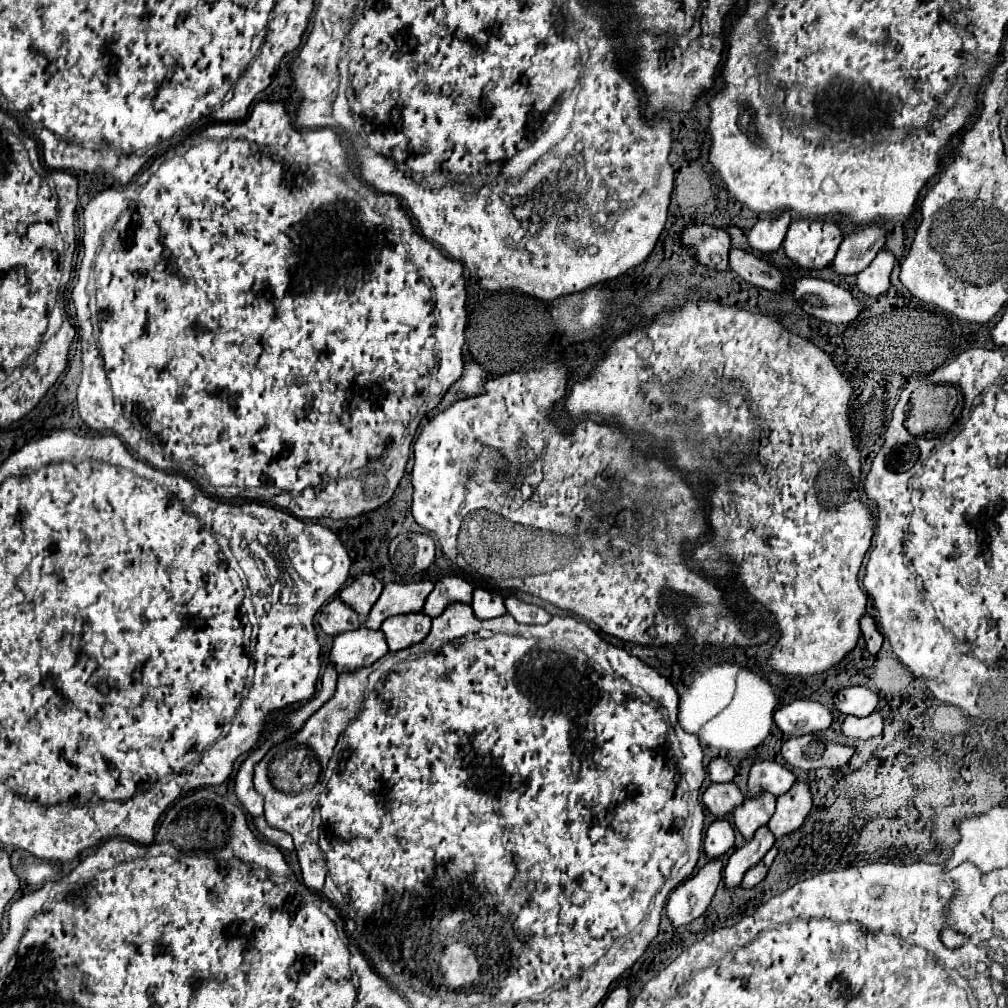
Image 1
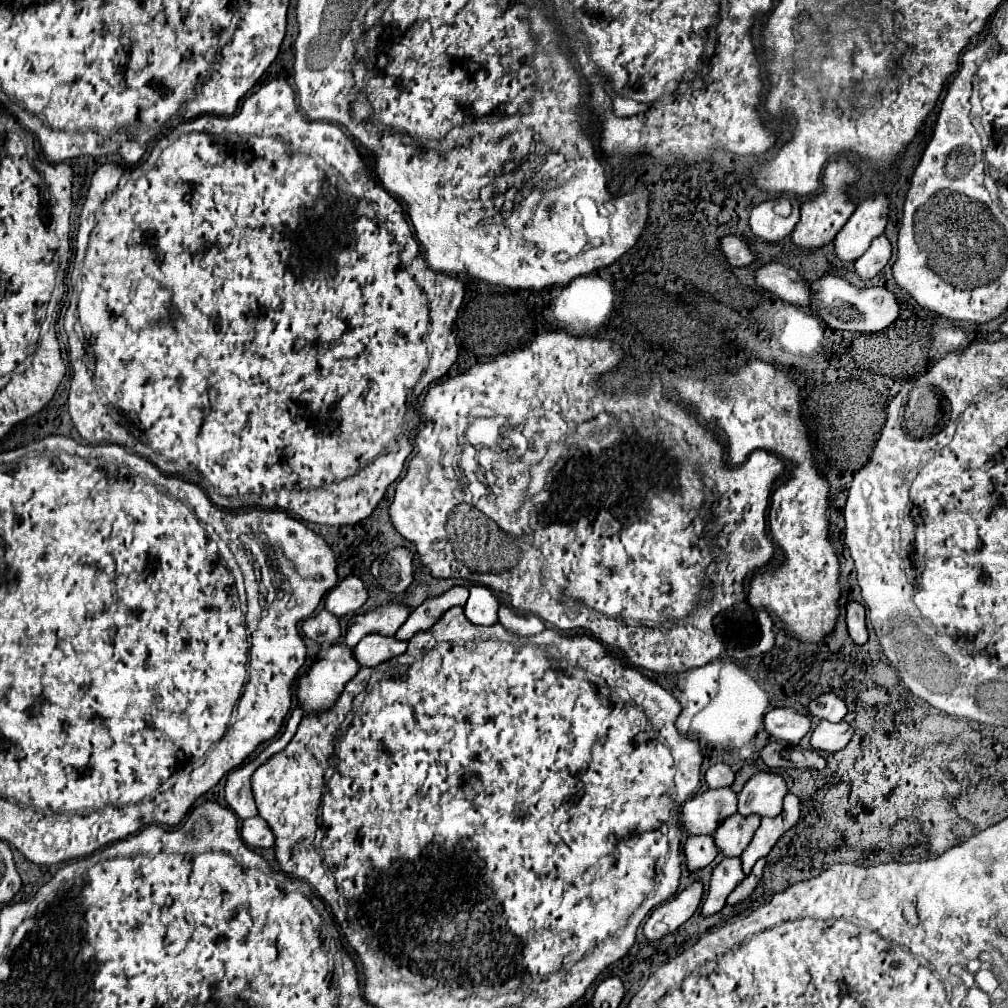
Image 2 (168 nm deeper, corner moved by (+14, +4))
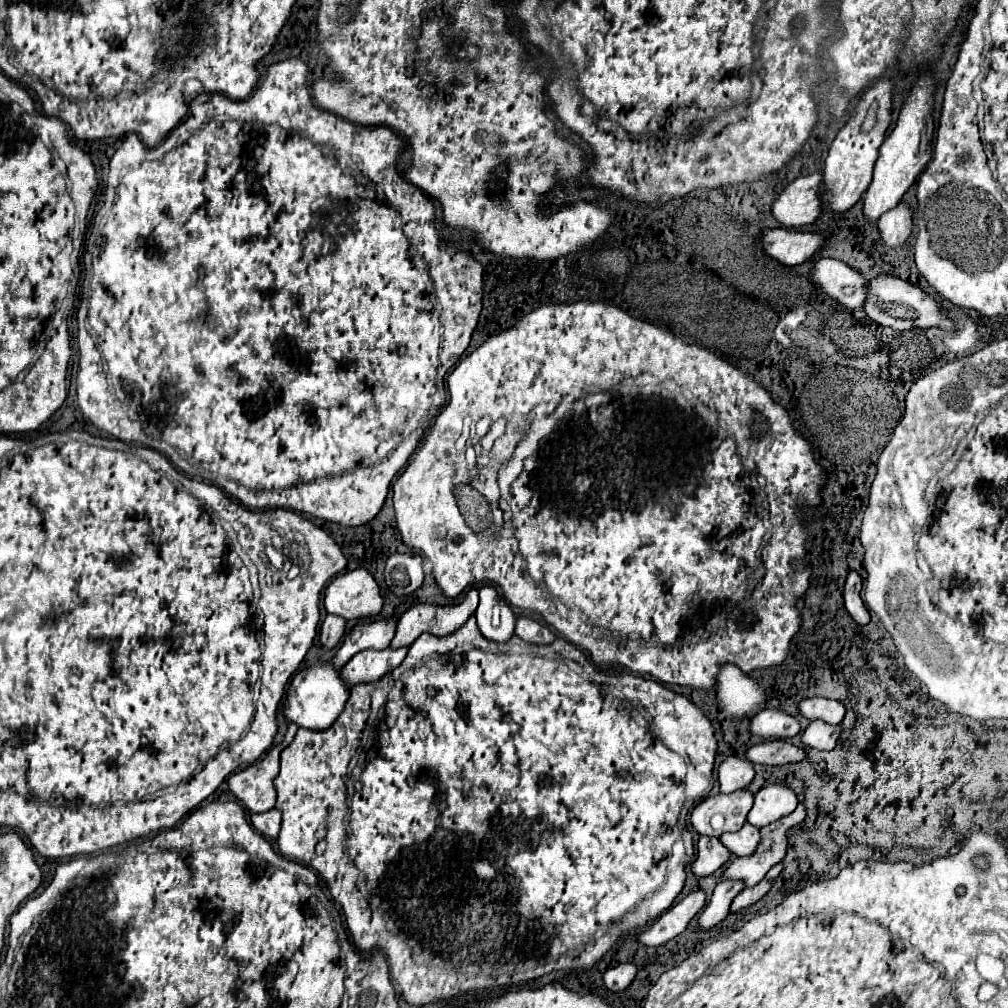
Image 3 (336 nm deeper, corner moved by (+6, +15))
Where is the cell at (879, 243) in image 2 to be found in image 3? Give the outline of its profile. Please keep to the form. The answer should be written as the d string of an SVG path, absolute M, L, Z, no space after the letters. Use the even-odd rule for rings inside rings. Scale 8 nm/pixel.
M900 202L896 208L882 214L878 220L878 228L882 234L882 242L888 248L896 248L904 244L910 238L912 228L914 228L910 206L906 202Z

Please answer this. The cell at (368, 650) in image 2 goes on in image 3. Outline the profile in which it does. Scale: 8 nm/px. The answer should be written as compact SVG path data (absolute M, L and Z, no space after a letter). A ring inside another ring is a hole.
M386 648L382 652L378 650L364 650L354 656L344 668L342 668L342 680L346 680L346 688L354 688L356 684L370 684L380 680L384 674L392 672L396 666L402 664L406 658L408 648Z

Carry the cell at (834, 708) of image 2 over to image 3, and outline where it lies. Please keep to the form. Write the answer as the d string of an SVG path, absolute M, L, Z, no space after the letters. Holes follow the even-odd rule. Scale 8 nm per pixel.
M806 698L798 704L798 710L808 720L822 720L826 724L840 724L846 710L838 700L830 698Z

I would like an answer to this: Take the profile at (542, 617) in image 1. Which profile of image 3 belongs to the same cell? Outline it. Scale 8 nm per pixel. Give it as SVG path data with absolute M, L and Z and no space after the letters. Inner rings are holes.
M526 616L518 618L518 622L516 622L516 636L522 638L524 642L536 644L536 646L552 644L554 638L556 638L554 632L546 624L542 624L542 622L534 620L534 618L526 618Z

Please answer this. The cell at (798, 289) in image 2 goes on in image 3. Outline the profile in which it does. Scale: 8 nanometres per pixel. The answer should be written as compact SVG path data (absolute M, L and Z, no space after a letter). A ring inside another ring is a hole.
M818 258L812 264L812 282L836 302L854 308L864 308L868 294L868 278L846 262L832 258Z

